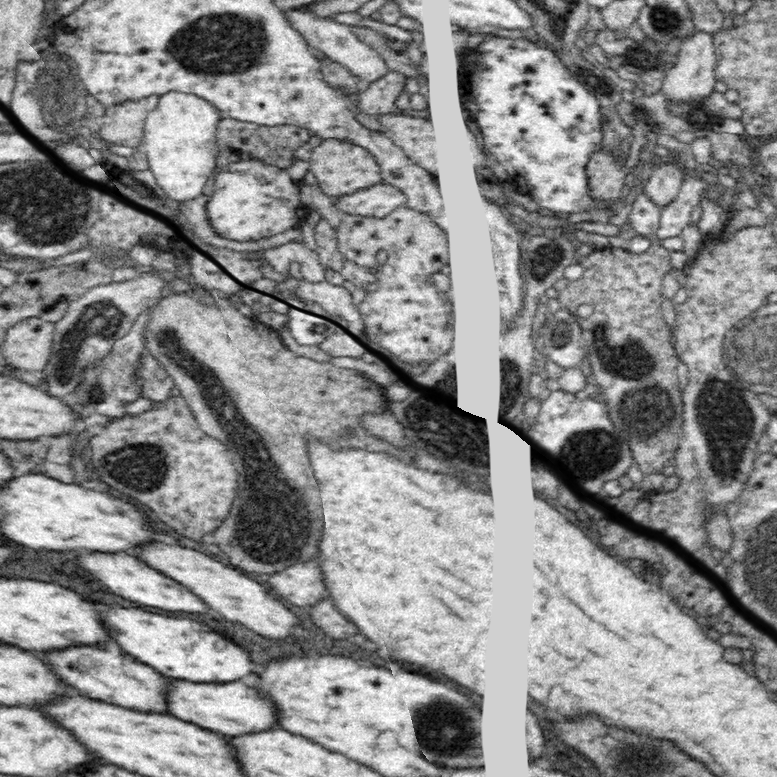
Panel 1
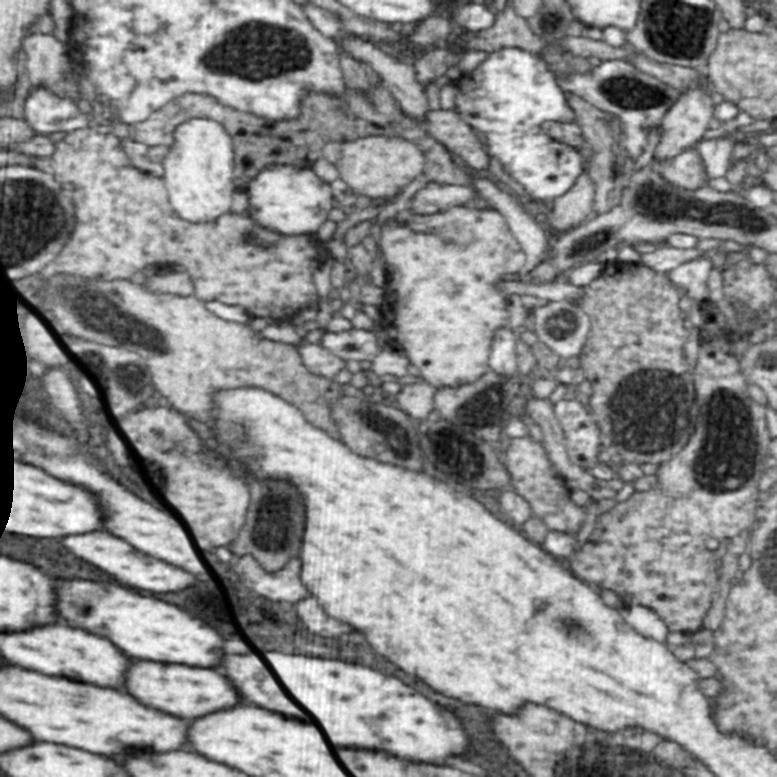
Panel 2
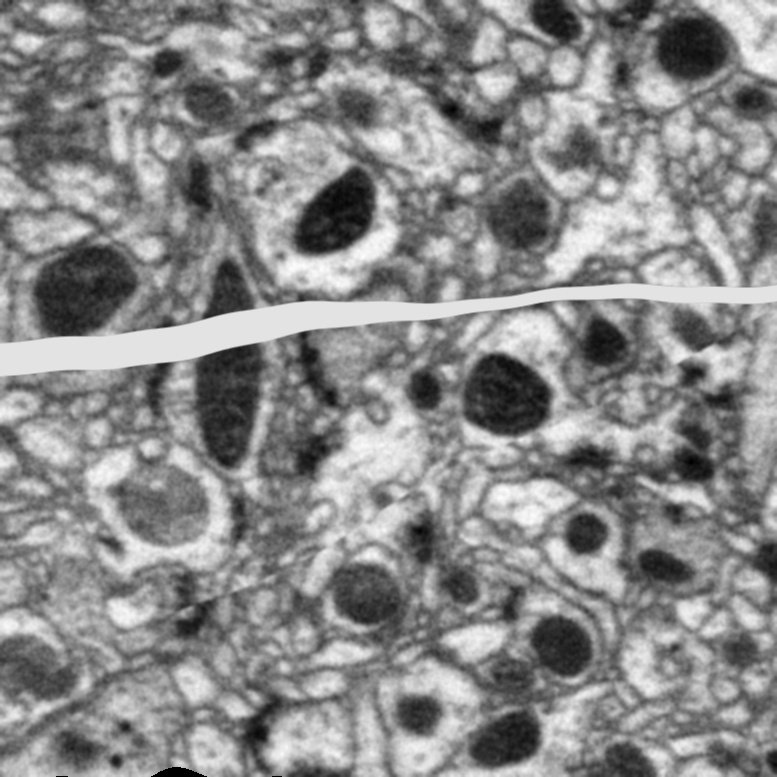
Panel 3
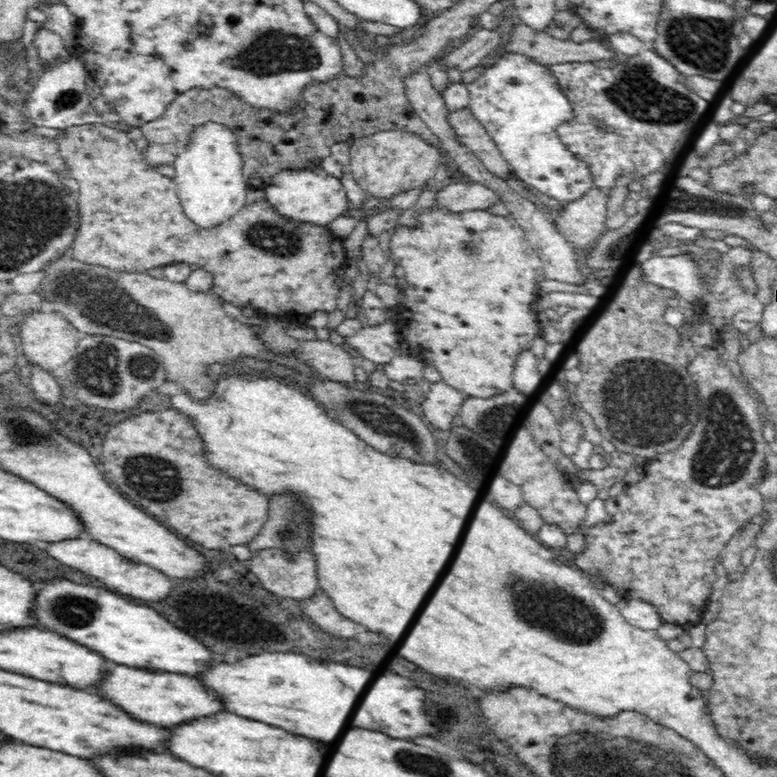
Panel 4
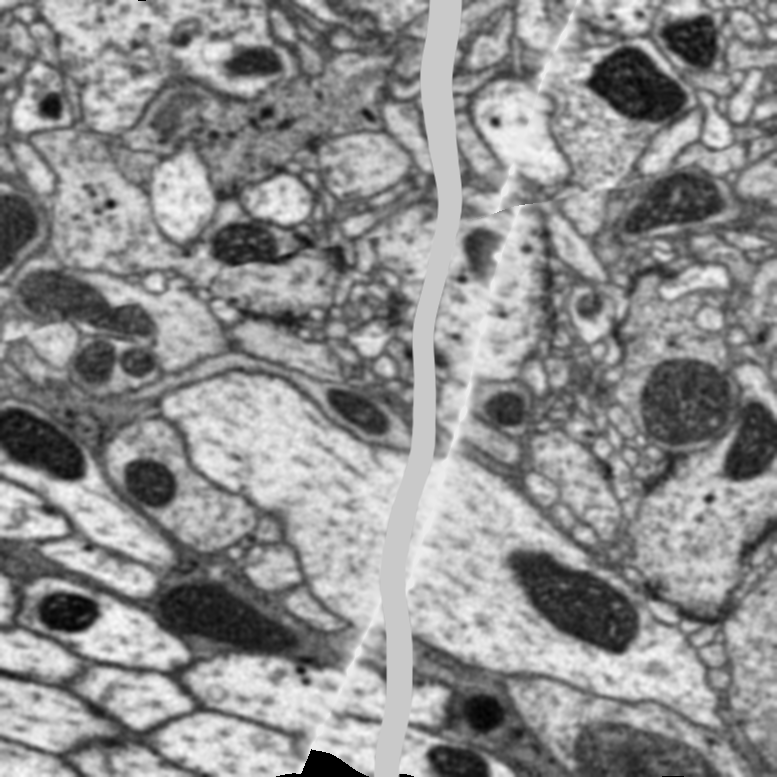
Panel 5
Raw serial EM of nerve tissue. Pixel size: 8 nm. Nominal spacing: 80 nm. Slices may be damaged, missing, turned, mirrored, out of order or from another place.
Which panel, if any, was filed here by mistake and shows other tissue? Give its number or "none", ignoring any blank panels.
3

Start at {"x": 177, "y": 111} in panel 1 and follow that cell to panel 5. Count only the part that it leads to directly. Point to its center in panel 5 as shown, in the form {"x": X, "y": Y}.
{"x": 184, "y": 202}

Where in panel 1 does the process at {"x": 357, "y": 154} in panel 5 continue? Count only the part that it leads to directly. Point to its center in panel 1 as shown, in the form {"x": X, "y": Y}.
{"x": 342, "y": 167}

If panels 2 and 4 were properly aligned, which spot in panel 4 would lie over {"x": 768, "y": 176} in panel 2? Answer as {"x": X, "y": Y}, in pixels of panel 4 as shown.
{"x": 754, "y": 166}

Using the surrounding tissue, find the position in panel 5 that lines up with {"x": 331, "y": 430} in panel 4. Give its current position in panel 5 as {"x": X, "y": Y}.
{"x": 319, "y": 428}

